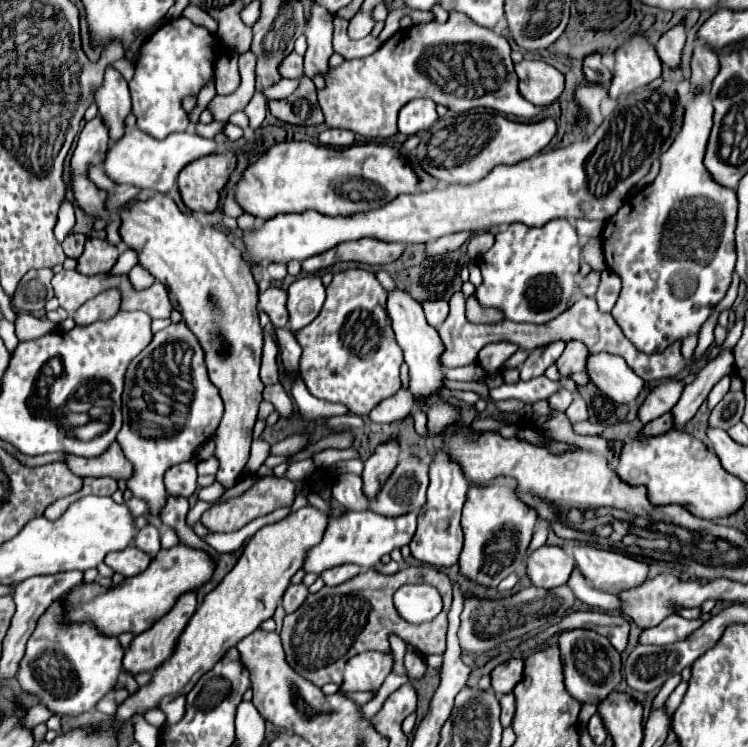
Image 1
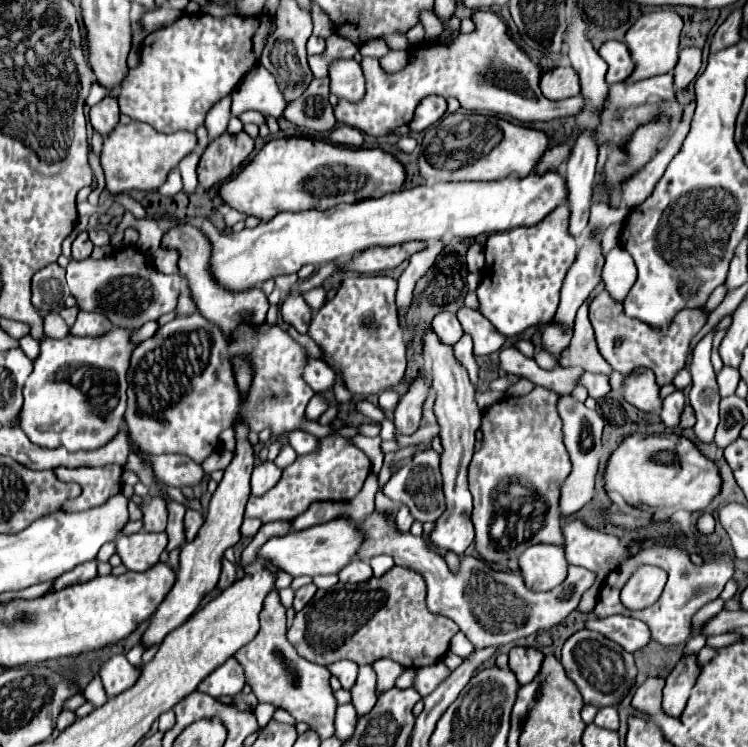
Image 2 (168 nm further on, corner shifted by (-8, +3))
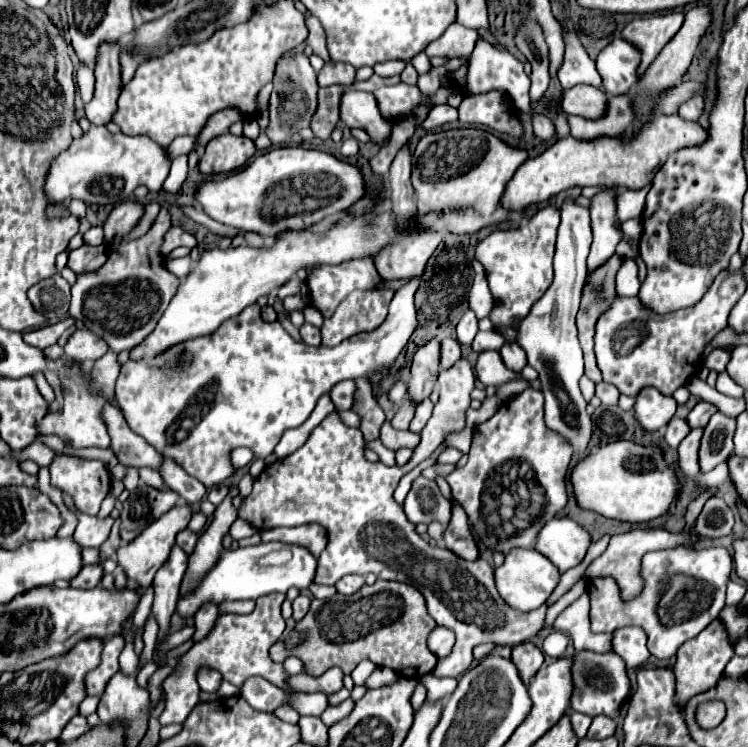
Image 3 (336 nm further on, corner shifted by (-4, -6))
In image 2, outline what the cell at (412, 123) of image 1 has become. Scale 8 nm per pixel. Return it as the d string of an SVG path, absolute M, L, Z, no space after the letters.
M428 96L424 98L418 108L416 108L416 114L414 114L414 120L410 122L410 130L412 132L422 132L426 130L428 126L436 124L438 120L442 120L442 116L446 114L446 100L440 98L440 96Z

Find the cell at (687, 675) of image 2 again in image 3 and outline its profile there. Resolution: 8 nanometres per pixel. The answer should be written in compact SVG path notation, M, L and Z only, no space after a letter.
M712 621L712 625L708 625L708 629L704 629L704 633L700 633L700 637L694 637L692 641L686 641L678 653L676 653L676 665L674 665L674 675L676 675L676 701L680 705L684 705L690 697L694 697L696 693L708 691L712 685L716 685L716 681L720 679L726 663L732 659L732 647L728 641L728 633L722 625L722 621Z

